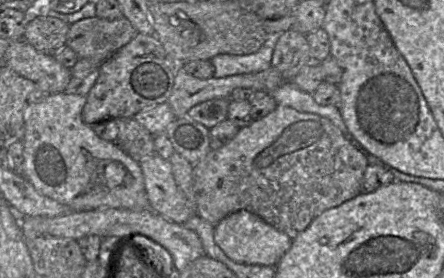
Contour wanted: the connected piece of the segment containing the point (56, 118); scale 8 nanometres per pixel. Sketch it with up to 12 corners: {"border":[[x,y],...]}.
{"border":[[26,108],[21,175],[73,211],[150,209],[139,162],[82,121]]}

